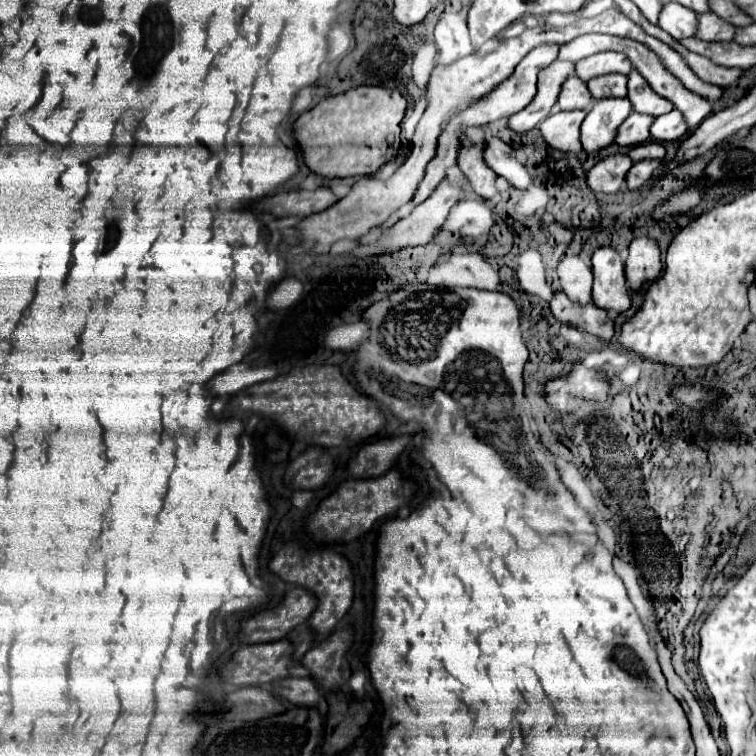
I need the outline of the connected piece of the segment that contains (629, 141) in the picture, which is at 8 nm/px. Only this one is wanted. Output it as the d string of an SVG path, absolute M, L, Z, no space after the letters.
M630 113L630 117L618 127L616 135L616 145L630 149L636 147L644 141L650 139L650 125L654 123L652 115L640 115L640 113Z

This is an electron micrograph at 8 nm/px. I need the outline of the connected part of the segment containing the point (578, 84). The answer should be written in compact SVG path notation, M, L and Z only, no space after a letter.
M570 75L566 83L562 85L562 91L558 95L558 105L562 111L572 111L572 109L584 109L592 101L590 91L582 79L576 75Z

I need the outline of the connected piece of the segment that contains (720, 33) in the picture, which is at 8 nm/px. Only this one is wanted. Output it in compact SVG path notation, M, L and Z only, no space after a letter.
M704 13L704 15L698 15L698 27L696 27L696 39L702 39L702 41L732 41L734 39L734 33L736 29L718 19L714 13Z

